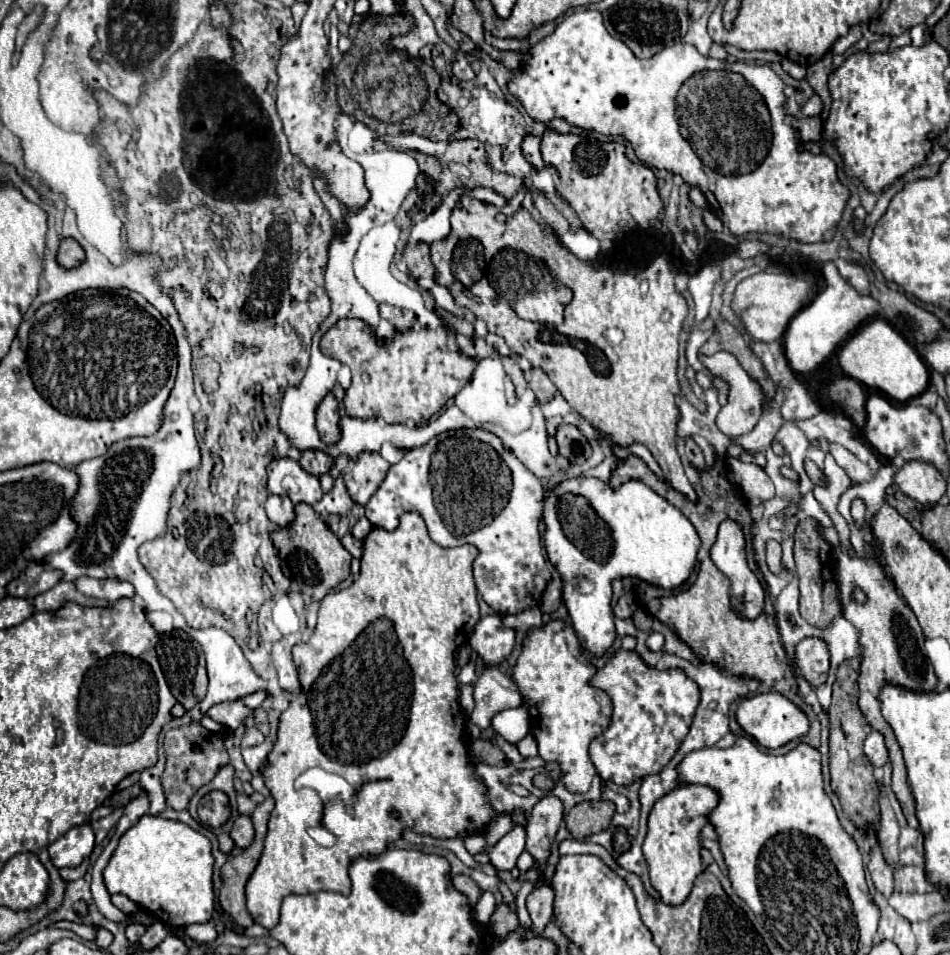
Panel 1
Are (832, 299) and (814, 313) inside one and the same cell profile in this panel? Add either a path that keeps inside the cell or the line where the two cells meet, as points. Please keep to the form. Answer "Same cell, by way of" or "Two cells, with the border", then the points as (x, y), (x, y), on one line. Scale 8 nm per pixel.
Same cell, by way of (823, 307)

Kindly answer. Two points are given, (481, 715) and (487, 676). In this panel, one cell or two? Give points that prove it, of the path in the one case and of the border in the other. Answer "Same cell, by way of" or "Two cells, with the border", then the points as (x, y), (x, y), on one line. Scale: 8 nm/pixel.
Same cell, by way of (498, 699)

